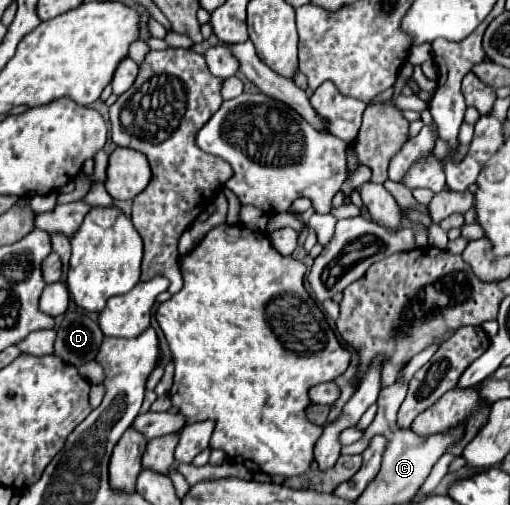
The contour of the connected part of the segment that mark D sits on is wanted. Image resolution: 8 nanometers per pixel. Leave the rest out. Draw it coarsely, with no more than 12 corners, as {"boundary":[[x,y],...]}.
{"boundary":[[70,299],[54,355],[80,367],[96,359],[104,335]]}

